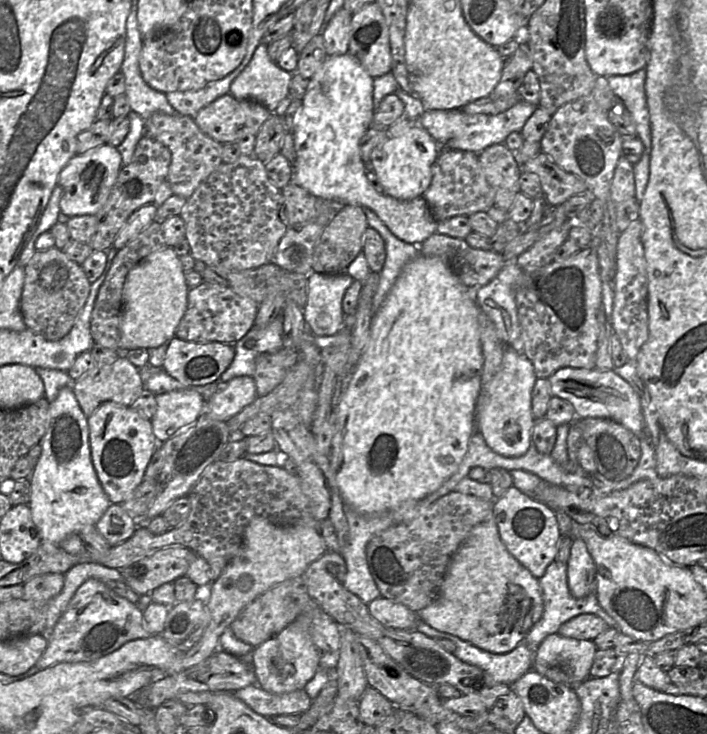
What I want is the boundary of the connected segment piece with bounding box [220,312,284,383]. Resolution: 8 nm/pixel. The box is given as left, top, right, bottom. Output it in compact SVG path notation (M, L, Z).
M283 312L265 328L252 326L249 332L237 341L234 360L220 376L227 383L237 376L251 376L255 373L255 359L264 352L275 353L283 347Z

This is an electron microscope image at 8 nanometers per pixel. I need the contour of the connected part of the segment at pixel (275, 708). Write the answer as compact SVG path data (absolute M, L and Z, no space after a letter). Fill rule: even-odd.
M259 685L245 687L234 694L254 712L267 718L278 715L302 715L310 708L312 700L305 689L274 694L262 689Z

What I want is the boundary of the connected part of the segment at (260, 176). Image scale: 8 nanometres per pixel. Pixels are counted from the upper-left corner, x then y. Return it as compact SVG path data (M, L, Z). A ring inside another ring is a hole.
M241 155L233 163L222 162L219 167L213 171L194 191L194 193L186 199L180 217L185 223L185 236L190 245L190 254L196 261L201 261L208 266L224 267L230 270L254 269L262 265L272 262L276 248L287 230L287 220L285 214L284 197L281 190L273 186L268 178L265 163L254 155Z

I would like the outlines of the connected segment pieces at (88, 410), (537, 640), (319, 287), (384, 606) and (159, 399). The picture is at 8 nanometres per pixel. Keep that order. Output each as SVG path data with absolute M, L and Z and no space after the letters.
M118 356L112 364L96 365L73 383L74 394L87 418L106 401L113 401L129 407L141 395L143 390L144 385L139 369L124 356Z
M555 560L546 569L545 574L538 579L542 591L544 610L540 620L531 628L525 638L525 643L536 652L540 643L549 635L558 632L560 626L580 614L594 614L603 619L609 627L618 629L616 621L607 614L598 603L595 592L584 598L574 598L569 591L567 581L567 564Z
M345 271L337 274L310 273L303 318L308 330L318 340L326 340L343 328L342 300L353 281Z
M380 596L367 604L369 613L385 627L417 631L420 620L417 612L403 604Z
M180 389L156 395L156 403L152 431L164 443L198 420L204 400L195 390Z

